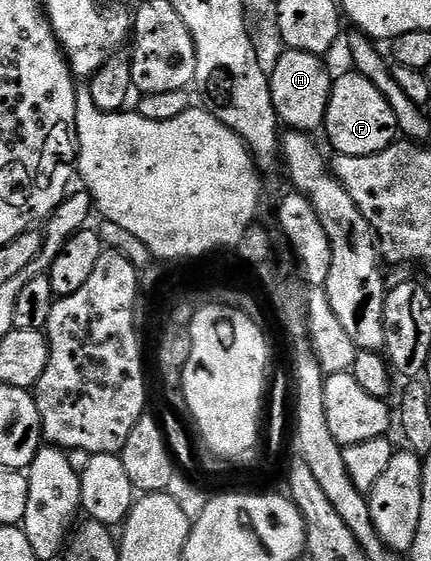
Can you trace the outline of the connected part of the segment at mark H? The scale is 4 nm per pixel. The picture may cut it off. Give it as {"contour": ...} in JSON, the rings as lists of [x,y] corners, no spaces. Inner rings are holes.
{"contour":[[[292,50],[282,53],[277,65],[271,68],[269,78],[269,89],[277,119],[286,129],[294,132],[316,133],[316,128],[318,131],[325,123],[334,77],[329,76],[329,68],[324,64],[326,61],[320,56]]]}

